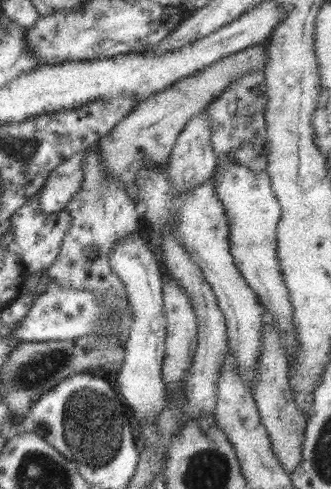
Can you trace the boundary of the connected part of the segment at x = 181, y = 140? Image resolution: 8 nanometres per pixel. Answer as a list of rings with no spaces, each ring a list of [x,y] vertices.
[[[203,109],[192,116],[192,119],[176,138],[176,144],[174,144],[168,160],[168,175],[177,188],[183,188],[189,192],[194,186],[203,184],[208,177],[214,176],[215,169],[216,153],[212,149],[212,120],[207,114],[207,110]]]

